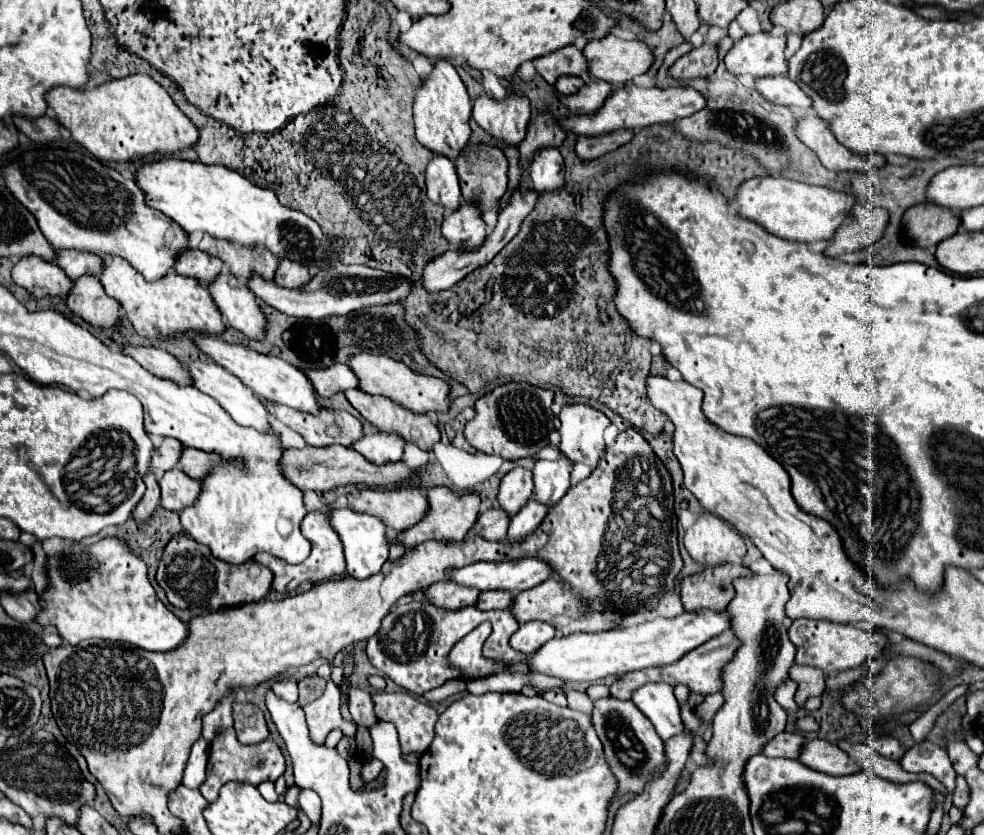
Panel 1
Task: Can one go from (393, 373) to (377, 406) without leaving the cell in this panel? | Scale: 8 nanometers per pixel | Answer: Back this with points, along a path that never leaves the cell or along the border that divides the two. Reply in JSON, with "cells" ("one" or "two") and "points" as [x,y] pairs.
{"cells":"two","points":[[359,388],[361,391],[369,393],[369,395],[378,395],[391,399],[397,405],[401,405],[402,408],[408,409],[413,413],[431,416]]}

